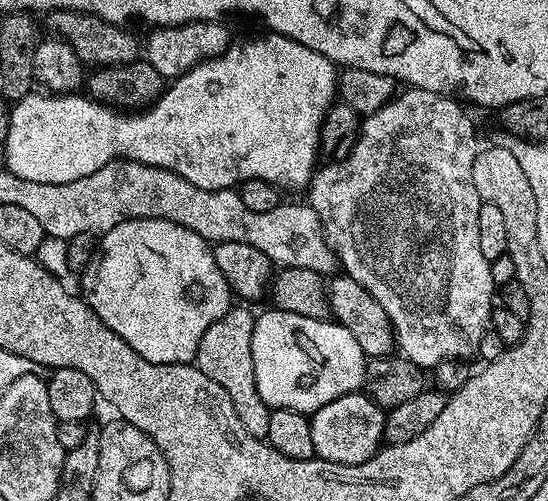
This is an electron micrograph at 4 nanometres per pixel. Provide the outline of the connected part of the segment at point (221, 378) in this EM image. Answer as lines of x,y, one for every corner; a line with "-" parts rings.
241,307
245,309
230,308
229,312
223,315
223,319
219,319
215,323
211,323
211,327
207,327
207,331
203,331
203,339
199,339
199,347
195,364
199,371
203,371
203,375
207,375
207,379
212,379
214,383
219,383
219,387
223,387
223,391
227,391
227,396
231,399
231,407
235,407
235,415
239,415
239,423
243,423
243,427
247,427
247,431
252,437
267,438
267,419
270,415
270,408
263,403
263,399
259,395
259,387
255,383
255,359
251,359
251,335
255,331
255,313
252,308

